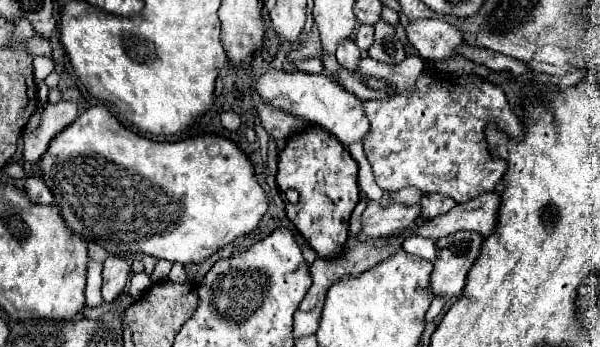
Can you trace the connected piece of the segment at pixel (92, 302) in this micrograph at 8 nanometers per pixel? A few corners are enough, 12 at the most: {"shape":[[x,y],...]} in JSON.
{"shape":[[89,262],[87,306],[97,308],[103,304],[101,298],[101,274],[91,272],[91,266],[101,262]]}

